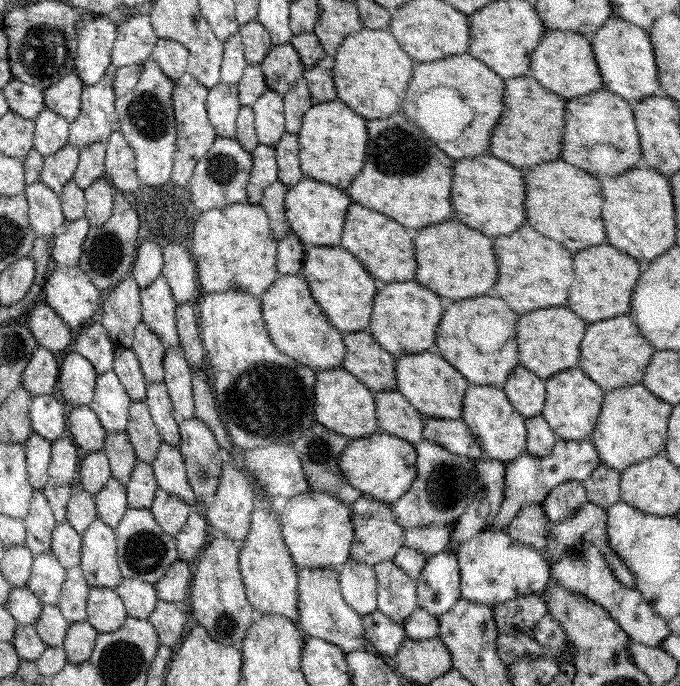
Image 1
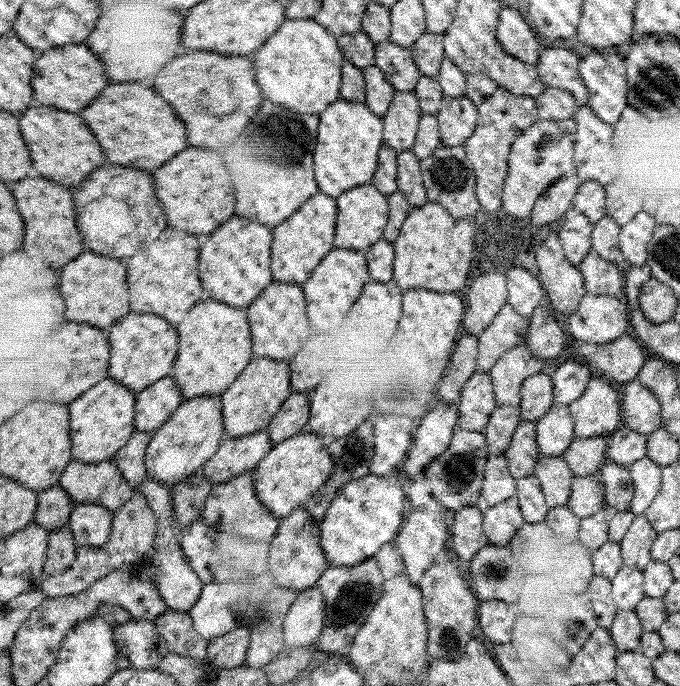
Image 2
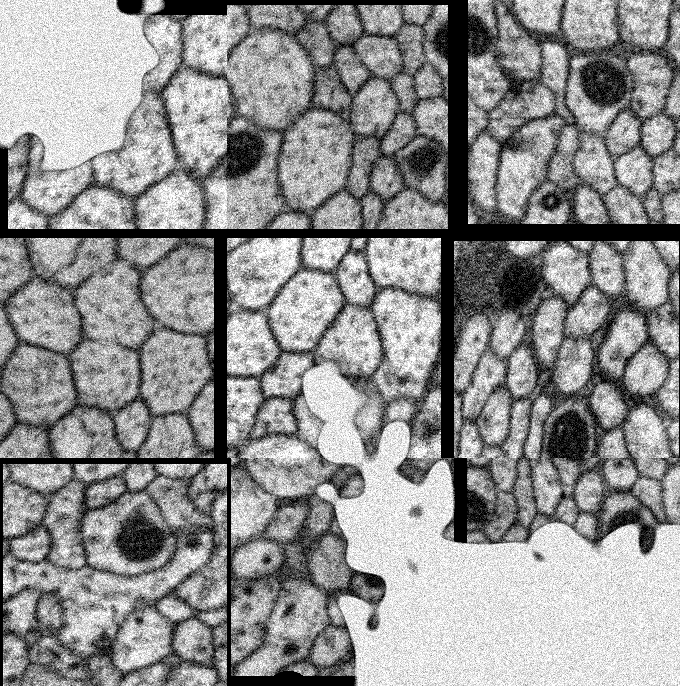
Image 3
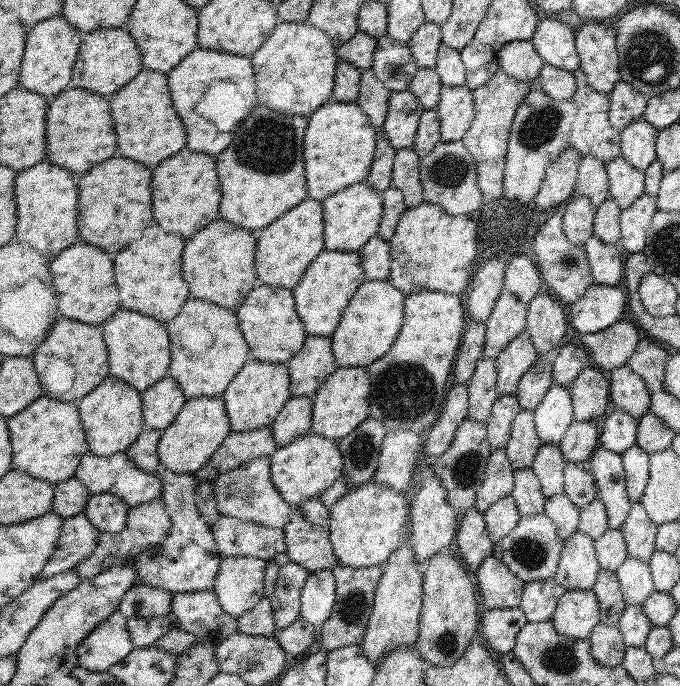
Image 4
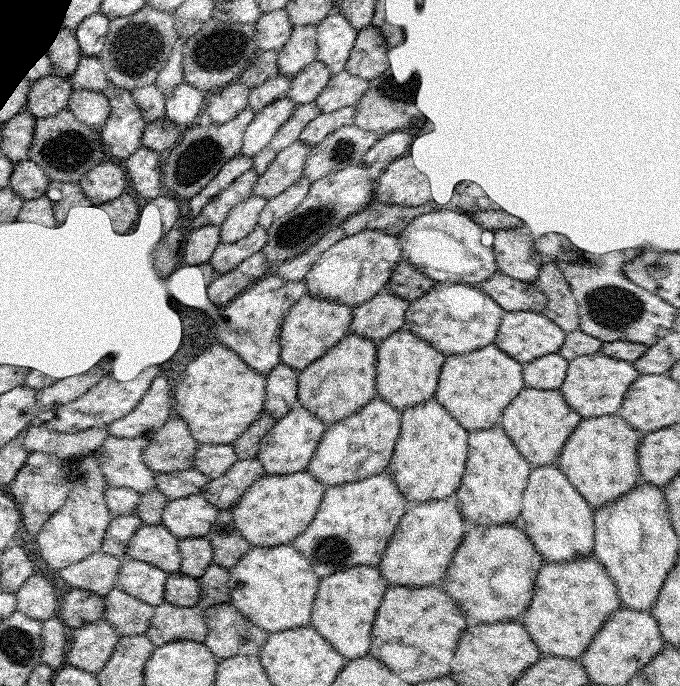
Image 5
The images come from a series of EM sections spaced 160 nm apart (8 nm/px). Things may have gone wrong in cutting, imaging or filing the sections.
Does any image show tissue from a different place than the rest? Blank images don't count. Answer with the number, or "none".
none

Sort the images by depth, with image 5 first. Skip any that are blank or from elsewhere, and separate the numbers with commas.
5, 3, 2, 4, 1

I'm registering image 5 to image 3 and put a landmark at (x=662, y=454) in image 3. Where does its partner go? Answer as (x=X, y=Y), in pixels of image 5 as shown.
(x=107, y=106)

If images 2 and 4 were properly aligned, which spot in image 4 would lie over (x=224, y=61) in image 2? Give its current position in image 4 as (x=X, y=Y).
(x=220, y=67)

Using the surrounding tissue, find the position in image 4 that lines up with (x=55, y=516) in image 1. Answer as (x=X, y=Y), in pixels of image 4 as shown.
(x=623, y=516)

